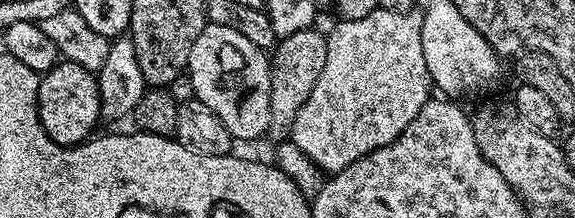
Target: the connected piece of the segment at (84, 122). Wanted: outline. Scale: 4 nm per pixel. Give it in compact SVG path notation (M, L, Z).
M60 60L42 74L38 88L38 116L44 133L59 146L79 146L93 137L96 121L101 121L100 83L91 70Z

